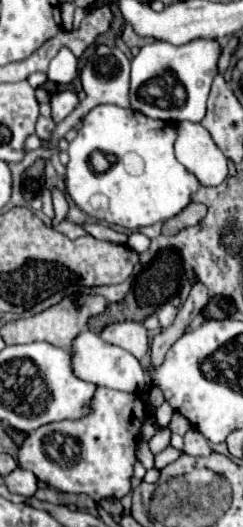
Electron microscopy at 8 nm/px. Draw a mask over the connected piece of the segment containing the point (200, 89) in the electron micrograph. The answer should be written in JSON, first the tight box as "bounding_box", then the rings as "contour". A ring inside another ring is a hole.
{"bounding_box":[130,39,222,123],"contour":[[[194,39],[190,43],[184,45],[172,45],[168,41],[154,41],[150,45],[144,45],[140,49],[140,53],[132,59],[132,77],[130,77],[130,93],[132,93],[132,109],[140,111],[152,119],[162,119],[168,123],[178,123],[178,121],[202,121],[204,113],[206,113],[206,101],[210,95],[210,85],[218,73],[218,59],[220,59],[222,47],[216,39]],[[172,71],[174,77],[184,85],[186,89],[186,101],[182,107],[174,107],[174,103],[166,103],[166,101],[152,101],[148,103],[142,97],[140,87],[144,83],[148,83],[150,79]]]}

